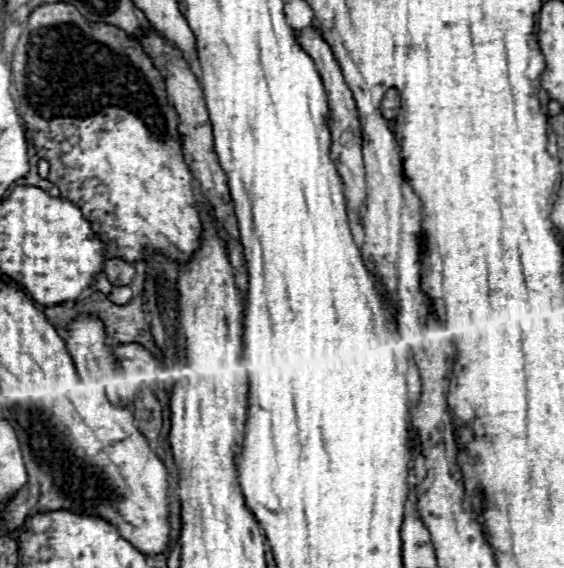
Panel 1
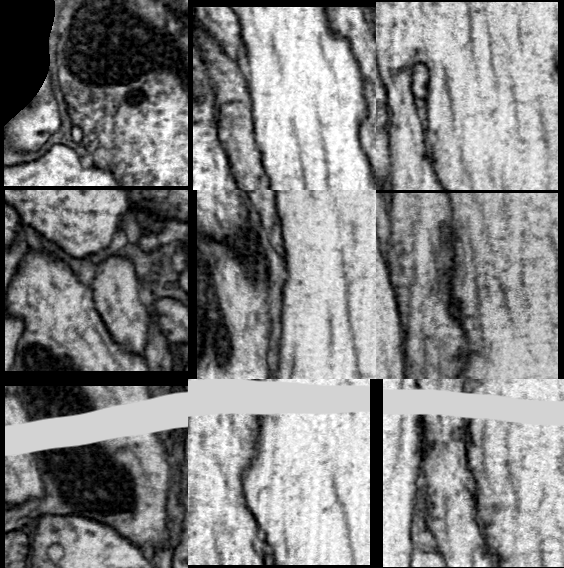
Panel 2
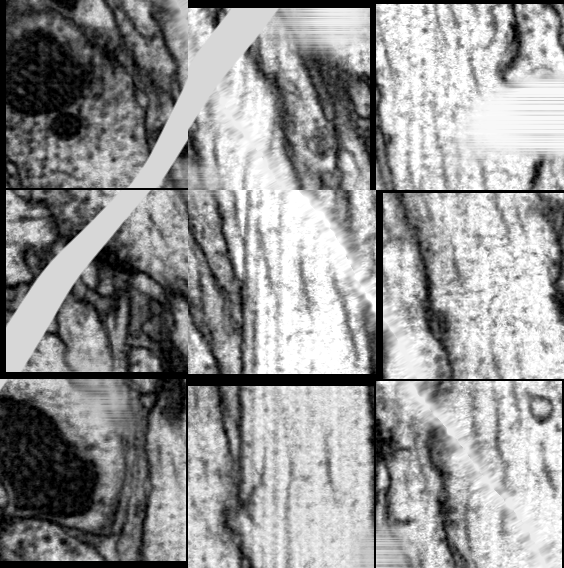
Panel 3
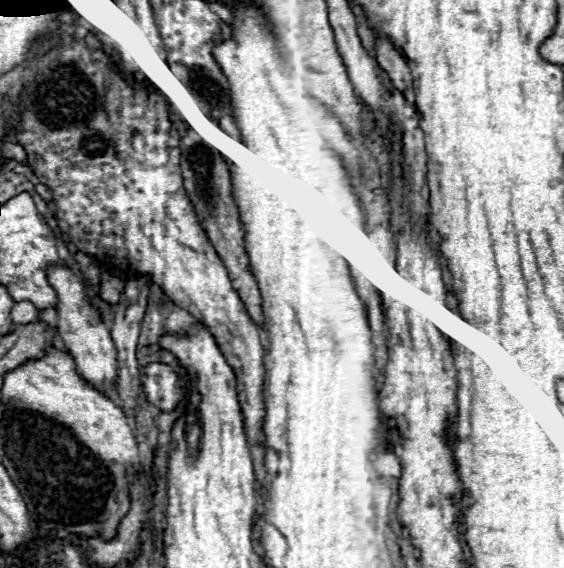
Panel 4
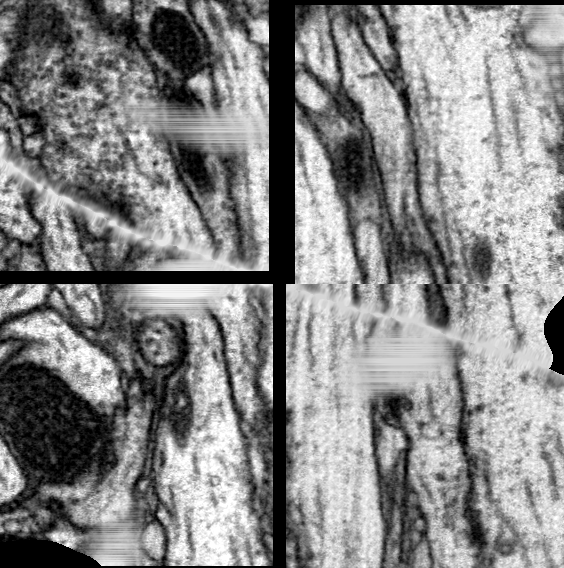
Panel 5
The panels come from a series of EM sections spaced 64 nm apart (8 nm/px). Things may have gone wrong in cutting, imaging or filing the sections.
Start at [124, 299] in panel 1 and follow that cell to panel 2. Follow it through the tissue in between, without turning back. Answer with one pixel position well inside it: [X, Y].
[149, 243]

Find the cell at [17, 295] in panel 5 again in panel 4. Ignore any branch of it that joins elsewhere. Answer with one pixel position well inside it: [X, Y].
[30, 342]

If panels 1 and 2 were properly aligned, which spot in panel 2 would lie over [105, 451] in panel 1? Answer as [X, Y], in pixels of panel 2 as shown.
[118, 454]

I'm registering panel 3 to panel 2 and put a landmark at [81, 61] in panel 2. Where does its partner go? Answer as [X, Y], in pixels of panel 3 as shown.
[12, 92]

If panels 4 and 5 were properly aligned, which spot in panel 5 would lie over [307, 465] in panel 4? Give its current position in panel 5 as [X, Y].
[307, 422]

